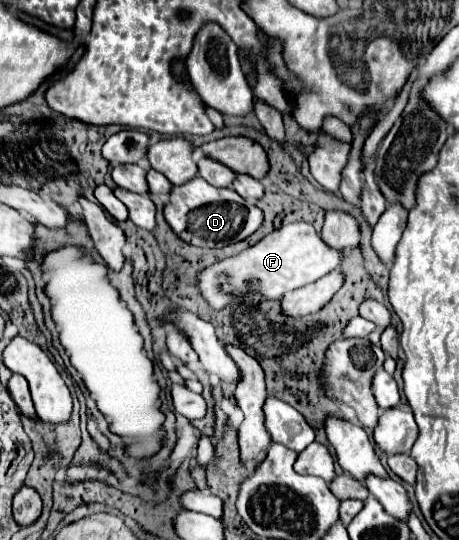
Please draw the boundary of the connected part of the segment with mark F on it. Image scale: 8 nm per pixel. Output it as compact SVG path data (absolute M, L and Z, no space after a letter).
M298 221L292 225L284 225L270 235L266 235L260 243L246 249L244 253L214 263L212 267L198 273L198 287L204 299L214 307L222 309L228 301L228 295L238 297L244 287L250 287L252 281L260 281L260 293L264 299L278 299L288 291L294 291L306 283L312 283L332 269L336 269L344 261L344 251L336 251L328 247L320 239L320 233L314 231L310 223Z

